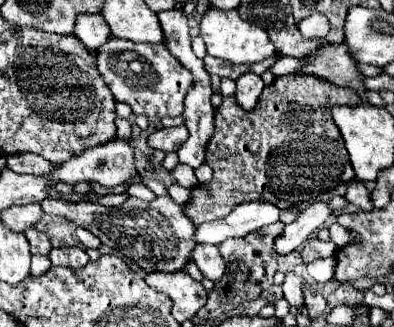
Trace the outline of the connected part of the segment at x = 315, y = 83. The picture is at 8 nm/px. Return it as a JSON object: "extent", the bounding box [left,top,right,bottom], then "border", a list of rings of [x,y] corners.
{"extent":[184,74,360,226],"border":[[[302,74],[278,76],[270,86],[264,88],[256,110],[252,110],[250,114],[246,114],[234,102],[234,96],[224,98],[222,106],[214,114],[216,130],[208,142],[206,152],[206,162],[212,166],[214,176],[212,182],[208,182],[206,186],[198,186],[192,190],[194,198],[184,208],[186,216],[200,226],[204,222],[224,218],[234,206],[252,200],[266,200],[270,204],[276,204],[278,208],[292,208],[298,204],[316,202],[322,194],[334,190],[336,186],[352,182],[354,170],[344,148],[344,138],[334,124],[330,110],[334,106],[358,106],[360,102],[360,96],[356,96],[350,88],[340,88],[322,78]]]}

